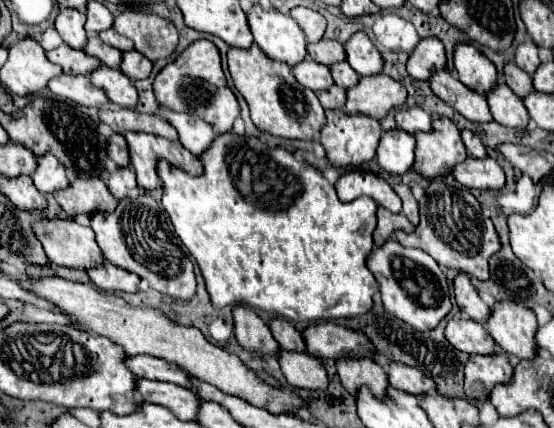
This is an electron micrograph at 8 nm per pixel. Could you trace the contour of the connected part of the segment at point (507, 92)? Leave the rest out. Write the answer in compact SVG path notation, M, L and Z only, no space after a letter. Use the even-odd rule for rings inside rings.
M499 83L489 95L487 101L491 105L491 115L497 123L513 129L525 129L529 123L529 113L523 101L505 85Z

